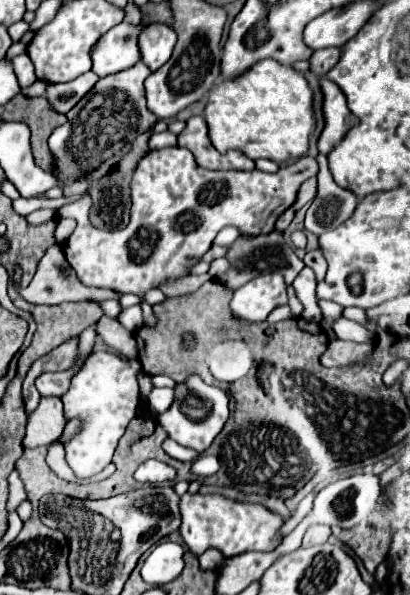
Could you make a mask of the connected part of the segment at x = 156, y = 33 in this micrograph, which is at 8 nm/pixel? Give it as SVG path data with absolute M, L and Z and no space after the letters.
M150 23L138 35L138 49L142 63L146 63L150 71L156 71L166 63L166 59L170 59L174 43L176 43L176 33L170 25Z

